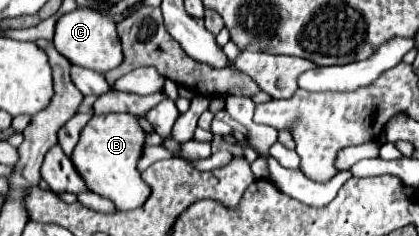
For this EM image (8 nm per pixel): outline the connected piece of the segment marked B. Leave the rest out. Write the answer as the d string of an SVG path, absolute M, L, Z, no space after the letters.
M128 113L94 115L80 133L80 141L76 145L76 151L72 153L72 161L90 191L112 199L118 209L128 211L138 207L138 197L150 195L150 187L144 183L138 171L138 161L142 159L144 145L146 131L140 125L140 117Z

